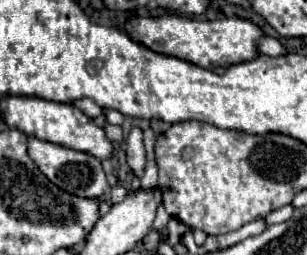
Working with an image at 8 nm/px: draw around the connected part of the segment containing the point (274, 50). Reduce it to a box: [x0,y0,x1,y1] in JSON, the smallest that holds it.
[258,37,284,57]

